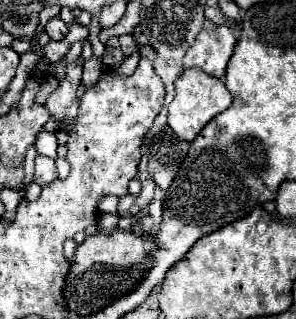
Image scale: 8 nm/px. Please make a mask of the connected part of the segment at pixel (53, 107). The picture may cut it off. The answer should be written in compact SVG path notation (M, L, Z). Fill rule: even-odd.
M77 57L73 63L67 65L65 77L59 81L59 87L49 95L45 107L57 121L63 121L63 111L67 111L67 105L71 105L77 87L81 83L81 69L83 69L83 57Z

